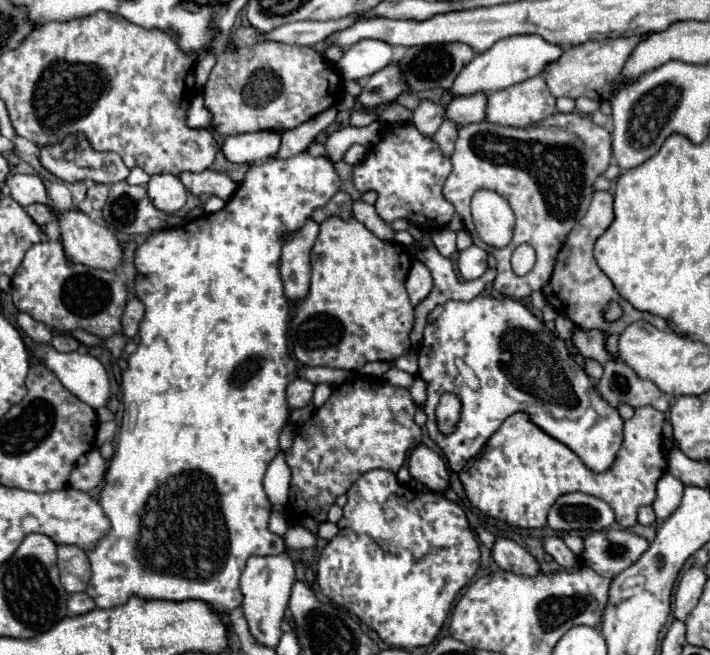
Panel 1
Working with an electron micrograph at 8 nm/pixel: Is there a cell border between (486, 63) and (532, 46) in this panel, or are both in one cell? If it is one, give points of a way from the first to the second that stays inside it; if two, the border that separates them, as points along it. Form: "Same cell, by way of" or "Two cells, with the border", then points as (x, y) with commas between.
Same cell, by way of (508, 56)

